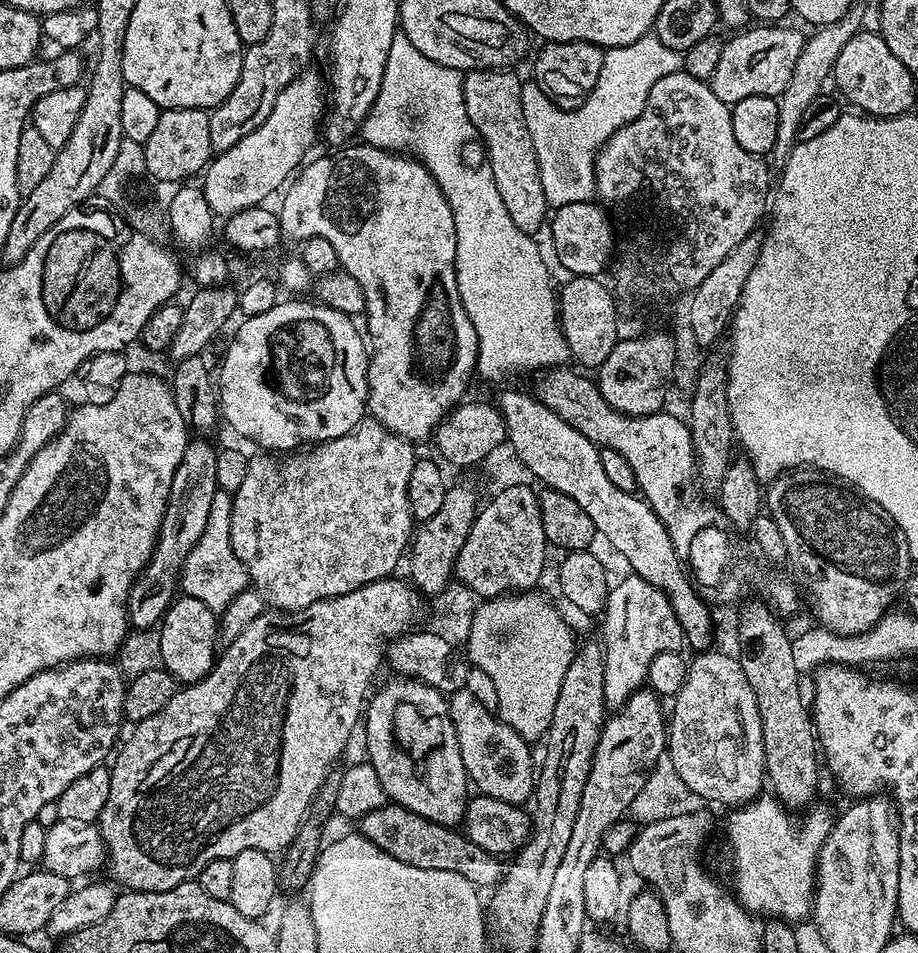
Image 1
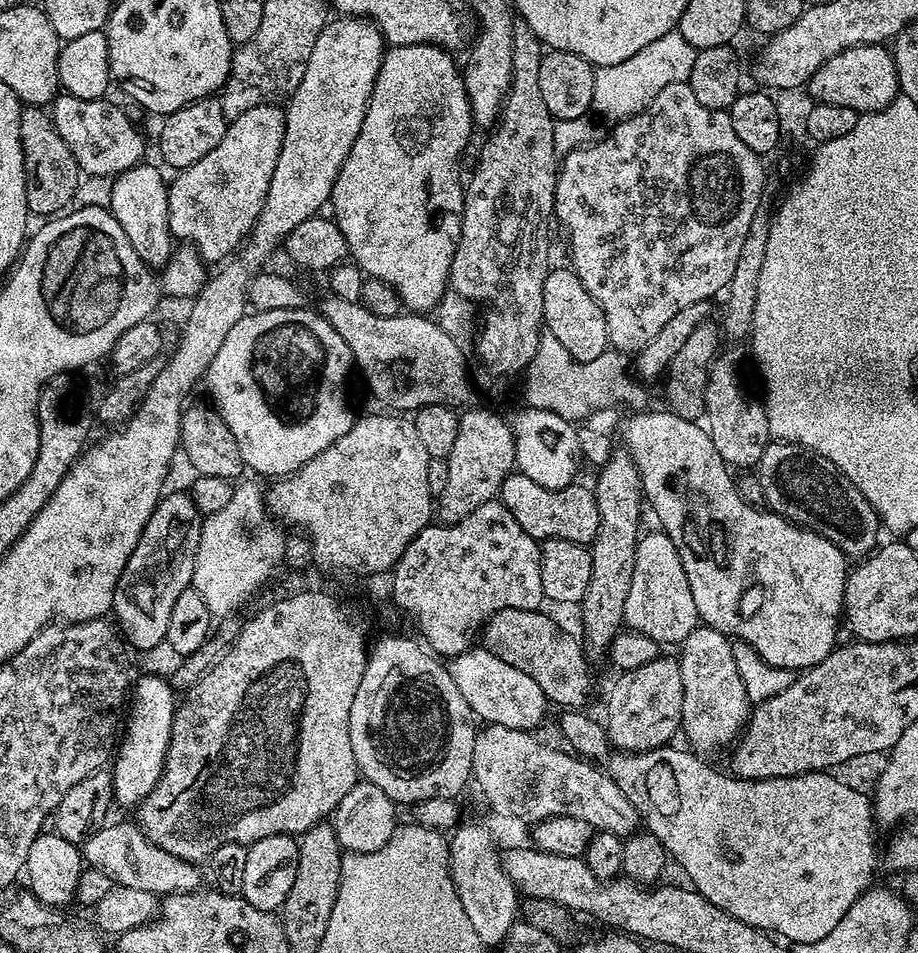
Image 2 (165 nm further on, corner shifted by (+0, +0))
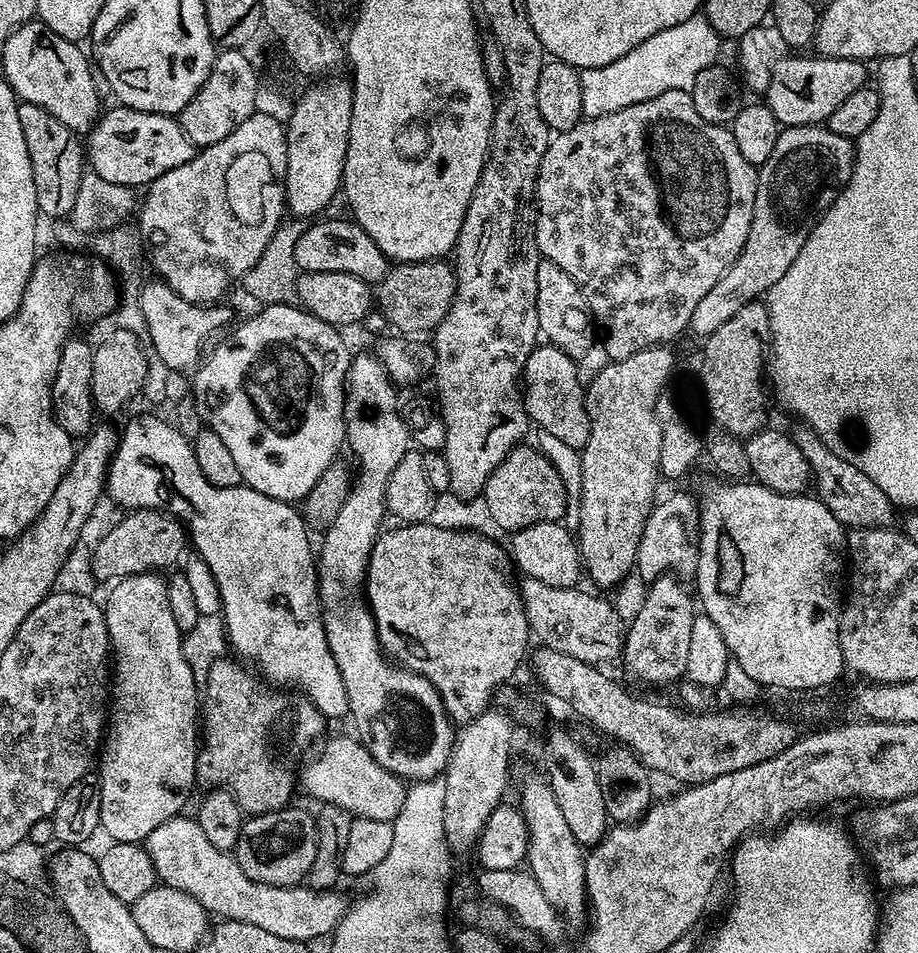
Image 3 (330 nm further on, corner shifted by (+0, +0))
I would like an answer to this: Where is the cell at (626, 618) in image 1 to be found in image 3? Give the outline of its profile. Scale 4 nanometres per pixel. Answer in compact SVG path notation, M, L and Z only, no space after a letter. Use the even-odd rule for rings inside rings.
M676 492L663 500L664 497L648 515L648 521L642 530L642 542L638 546L635 571L638 576L640 572L644 582L651 582L659 576L669 574L691 577L696 571L698 548L694 543L694 537L698 532L697 497L687 496L684 492Z

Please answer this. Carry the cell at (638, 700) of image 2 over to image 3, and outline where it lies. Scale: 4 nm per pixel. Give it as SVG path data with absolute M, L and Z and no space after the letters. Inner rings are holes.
M672 574L659 576L651 581L636 617L630 620L624 633L623 663L628 663L629 670L648 684L675 685L686 673L690 626L694 626L698 608L694 603L693 593L689 589L688 593L679 582L681 583Z

